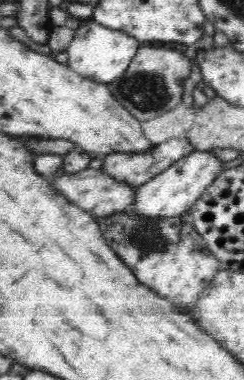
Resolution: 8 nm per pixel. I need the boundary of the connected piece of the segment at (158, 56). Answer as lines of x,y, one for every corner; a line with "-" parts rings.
146,45
139,48
126,74
121,79
108,83
108,86
114,92
115,99
118,99
135,119
145,121
175,109
183,101
183,83
191,77
197,65
198,61
192,52

